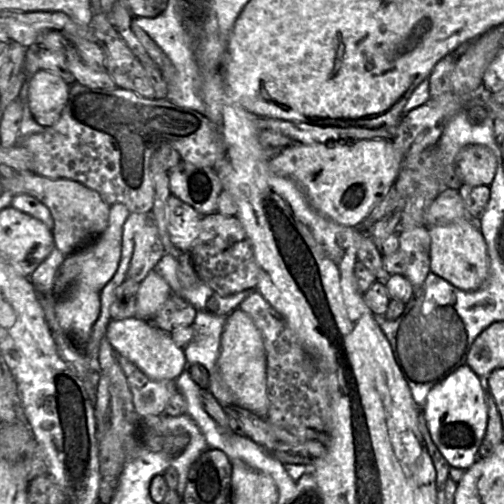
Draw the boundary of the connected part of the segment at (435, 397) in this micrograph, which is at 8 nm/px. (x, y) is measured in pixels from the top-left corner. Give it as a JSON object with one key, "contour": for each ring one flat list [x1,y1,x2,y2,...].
{"contour":[[462,365,433,387,423,406,431,438,450,466,467,470,478,459,488,423,484,381,468,365]]}

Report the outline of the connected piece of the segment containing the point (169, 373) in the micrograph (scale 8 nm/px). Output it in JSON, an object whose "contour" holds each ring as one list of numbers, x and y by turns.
{"contour":[[135,316,128,319,111,319,106,328,106,338,116,351,132,362,153,380,176,380,187,368,183,348,176,345,171,333,157,327,152,320,144,321]]}

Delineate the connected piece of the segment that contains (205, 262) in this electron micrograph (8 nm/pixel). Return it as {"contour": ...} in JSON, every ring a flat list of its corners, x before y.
{"contour":[[218,212,203,216,200,233,190,250,193,267,200,279,221,296,256,290,258,266,249,238,240,220]]}

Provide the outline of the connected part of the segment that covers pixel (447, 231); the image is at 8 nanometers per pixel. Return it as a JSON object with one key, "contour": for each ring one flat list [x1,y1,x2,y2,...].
{"contour":[[462,219,449,224,433,225,429,228,431,272,461,290,474,291,482,287,489,274,489,254,477,221]]}

